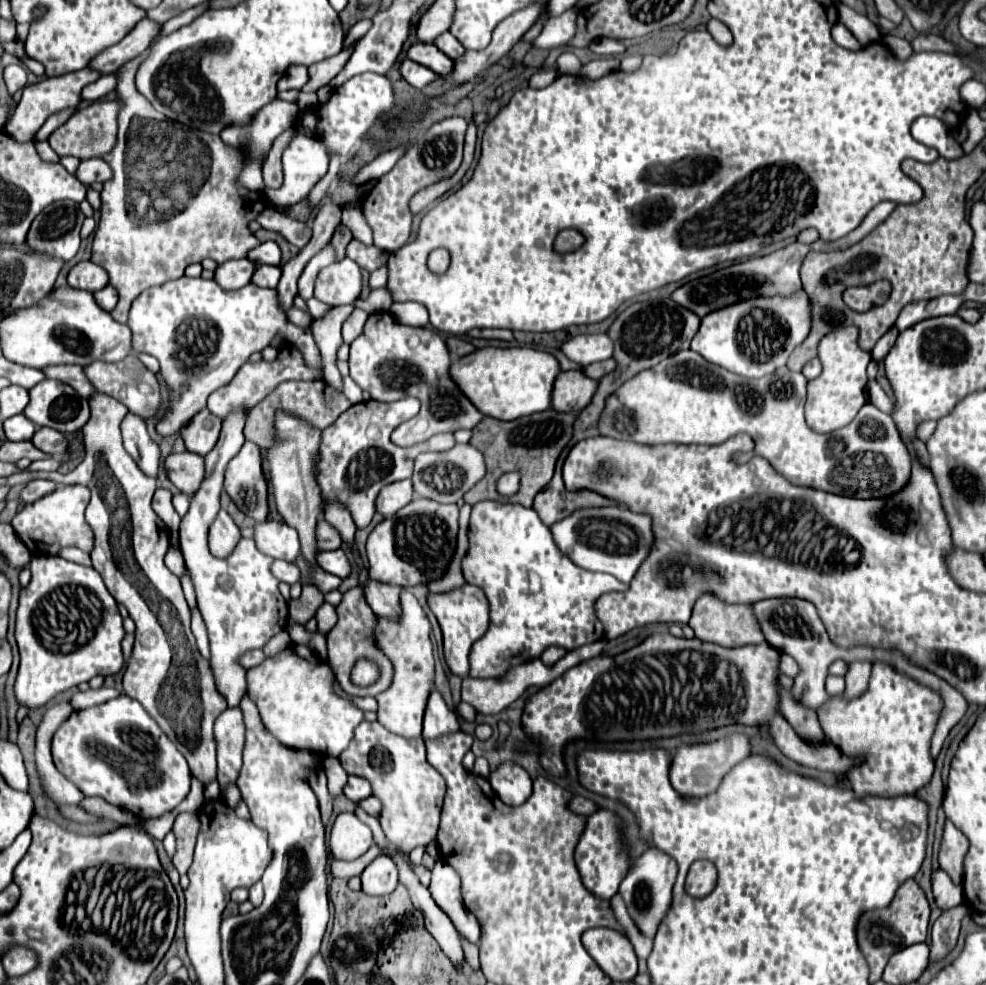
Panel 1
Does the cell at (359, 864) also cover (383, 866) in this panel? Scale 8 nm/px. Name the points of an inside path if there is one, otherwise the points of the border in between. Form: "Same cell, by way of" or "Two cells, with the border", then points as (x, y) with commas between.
Two cells, with the border (360, 876), (361, 873), (363, 873), (363, 871), (377, 857), (379, 857), (379, 855), (382, 854)

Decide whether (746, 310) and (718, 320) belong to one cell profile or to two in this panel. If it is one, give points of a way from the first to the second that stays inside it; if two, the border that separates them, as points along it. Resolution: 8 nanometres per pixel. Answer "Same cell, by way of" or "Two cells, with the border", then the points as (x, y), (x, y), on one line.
Same cell, by way of (734, 318)

